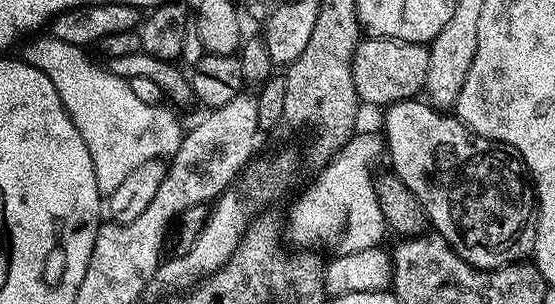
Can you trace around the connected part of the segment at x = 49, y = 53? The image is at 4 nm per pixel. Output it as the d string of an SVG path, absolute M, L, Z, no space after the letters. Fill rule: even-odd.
M36 34L25 39L28 41L21 46L19 55L25 64L42 70L46 78L54 82L54 90L58 90L58 98L62 98L64 109L74 122L78 134L82 134L82 142L86 142L86 150L90 150L90 158L94 162L94 182L98 182L101 197L107 198L116 189L118 182L122 182L122 178L126 178L126 174L142 162L159 161L164 158L162 156L171 158L175 155L186 132L184 128L180 129L180 120L170 109L163 108L163 103L160 102L154 104L141 102L134 95L134 90L130 90L126 80L115 77L99 65L98 67L92 65L84 54L83 47L62 42L51 34L40 35L44 34Z

